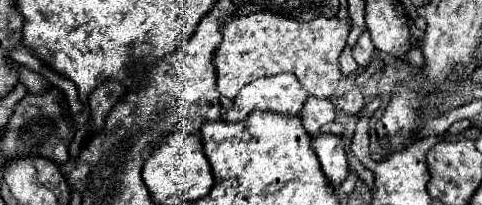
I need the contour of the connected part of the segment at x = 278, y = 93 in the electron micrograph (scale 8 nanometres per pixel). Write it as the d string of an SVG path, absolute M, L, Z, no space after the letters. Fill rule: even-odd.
M293 73L261 77L239 91L233 107L223 113L225 121L243 121L253 109L281 115L297 115L307 101L307 91Z

